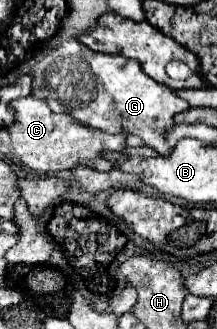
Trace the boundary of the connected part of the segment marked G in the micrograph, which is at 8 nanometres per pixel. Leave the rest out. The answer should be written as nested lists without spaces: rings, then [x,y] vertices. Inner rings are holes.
[[[63,42],[57,46],[57,50],[43,56],[35,64],[33,96],[47,100],[55,112],[67,112],[85,126],[99,128],[105,132],[119,132],[119,128],[121,128],[121,130],[127,130],[129,134],[141,136],[145,140],[145,144],[153,146],[159,154],[169,154],[169,146],[165,146],[165,130],[169,130],[169,126],[175,124],[173,116],[191,108],[189,102],[177,98],[177,94],[171,88],[149,78],[137,62],[121,58],[121,56],[93,52],[81,42]]]

